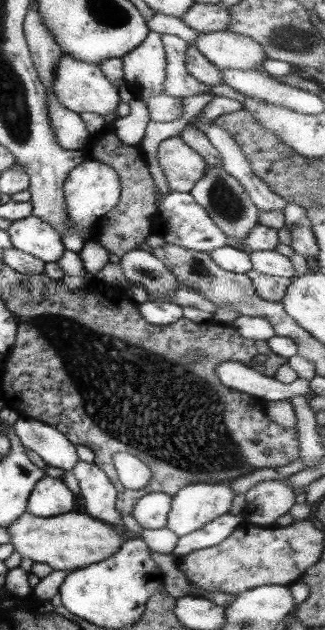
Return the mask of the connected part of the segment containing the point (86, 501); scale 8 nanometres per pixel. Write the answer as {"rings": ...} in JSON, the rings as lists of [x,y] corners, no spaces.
{"rings":[[[78,459],[70,470],[79,485],[79,494],[76,497],[83,499],[83,513],[111,526],[125,524],[126,520],[114,508],[117,492],[100,467],[94,462]]]}

